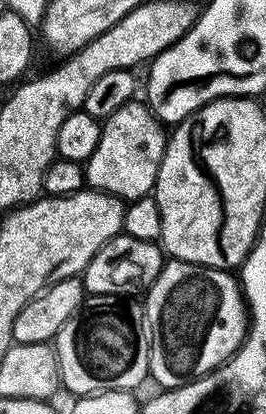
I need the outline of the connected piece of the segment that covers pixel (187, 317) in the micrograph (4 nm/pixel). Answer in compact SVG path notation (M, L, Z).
M173 259L167 260L162 274L145 294L146 327L150 335L150 377L163 390L179 389L198 381L226 365L245 343L248 306L239 278L225 269L209 269Z

